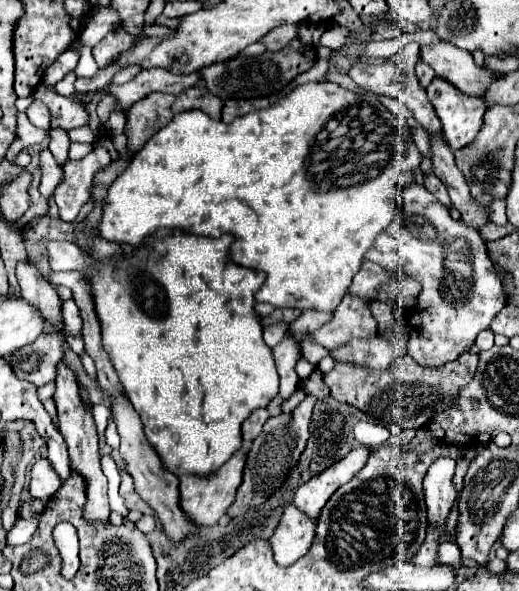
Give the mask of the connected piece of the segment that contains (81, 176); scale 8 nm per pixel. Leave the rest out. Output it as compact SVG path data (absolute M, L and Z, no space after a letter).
M95 147L93 153L85 155L79 161L69 161L65 171L65 181L55 191L55 203L59 207L59 217L63 221L75 221L81 207L89 199L89 189L93 183L95 171L101 167L107 167L111 163L111 157L107 149Z

